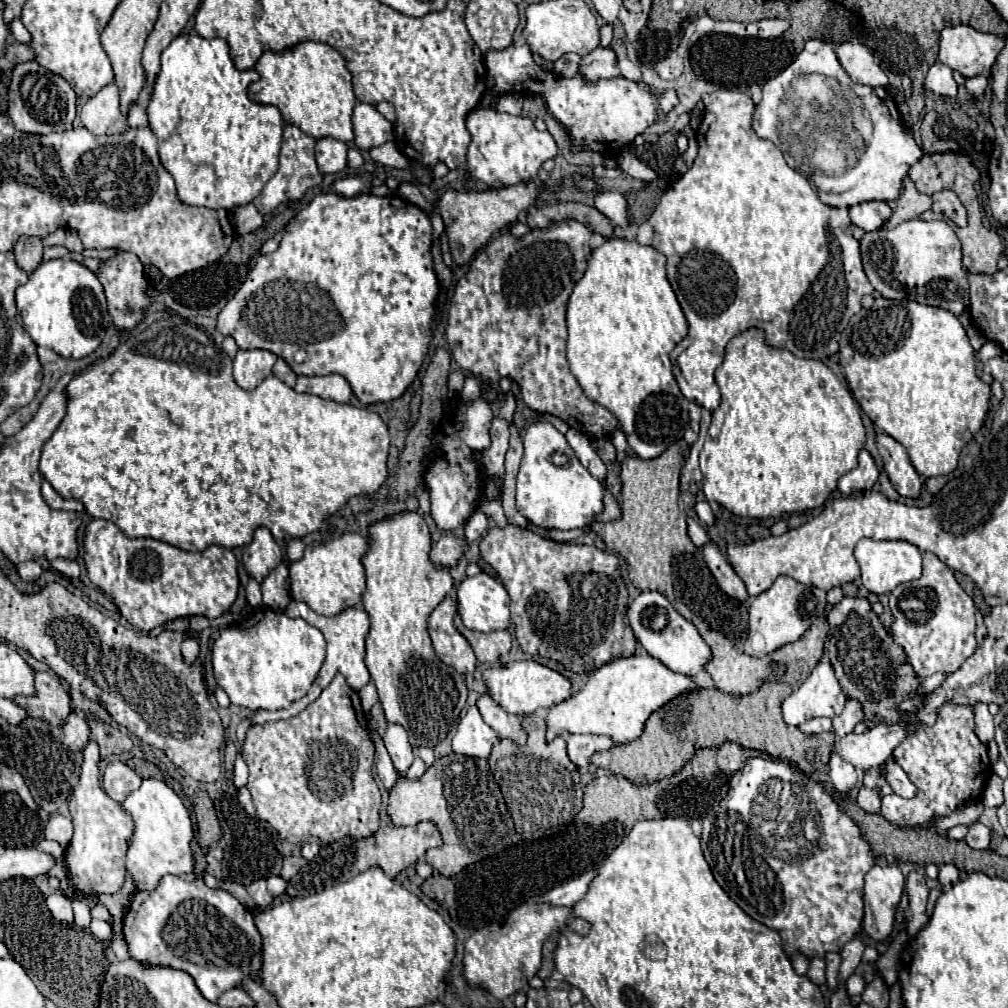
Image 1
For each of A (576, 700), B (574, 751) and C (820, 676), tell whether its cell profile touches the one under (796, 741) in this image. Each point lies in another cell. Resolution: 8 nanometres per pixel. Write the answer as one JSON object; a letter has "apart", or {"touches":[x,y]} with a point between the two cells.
{"A":{"touches":[652,712]},"B":{"touches":[600,750]},"C":{"touches":[782,713]}}

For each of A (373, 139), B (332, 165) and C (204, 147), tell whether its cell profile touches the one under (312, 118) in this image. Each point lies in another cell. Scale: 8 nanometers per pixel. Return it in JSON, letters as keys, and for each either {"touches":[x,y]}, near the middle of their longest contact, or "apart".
{"A":{"touches":[352,123]},"B":{"touches":[334,138]},"C":{"touches":[262,103]}}

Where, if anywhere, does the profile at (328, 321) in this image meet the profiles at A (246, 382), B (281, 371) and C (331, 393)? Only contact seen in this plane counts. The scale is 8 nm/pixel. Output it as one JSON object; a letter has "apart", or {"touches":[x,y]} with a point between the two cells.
{"A":{"touches":[260,348]},"B":{"touches":[288,365]},"C":{"touches":[331,374]}}

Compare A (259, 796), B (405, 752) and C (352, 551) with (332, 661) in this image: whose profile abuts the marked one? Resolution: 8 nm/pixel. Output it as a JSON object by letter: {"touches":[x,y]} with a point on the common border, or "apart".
{"A":{"touches":[344,678]},"B":"apart","C":{"touches":[323,614]}}

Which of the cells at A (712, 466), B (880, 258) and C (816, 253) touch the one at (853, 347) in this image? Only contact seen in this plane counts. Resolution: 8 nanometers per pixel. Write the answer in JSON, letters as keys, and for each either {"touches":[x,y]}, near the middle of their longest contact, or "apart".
{"A":{"touches":[851,394]},"B":{"touches":[920,303]},"C":{"touches":[844,329]}}

